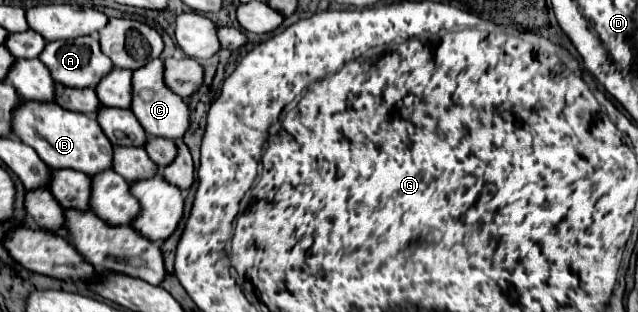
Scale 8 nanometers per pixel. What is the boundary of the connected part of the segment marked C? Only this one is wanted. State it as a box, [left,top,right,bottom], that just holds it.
[130,59,188,139]

